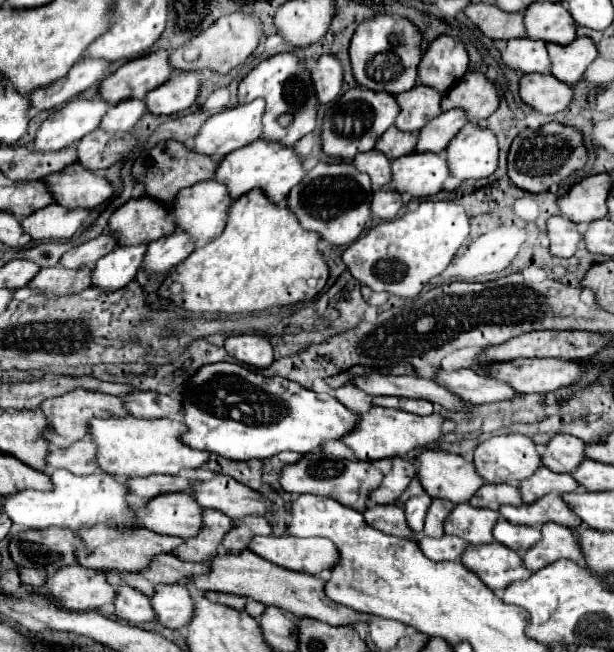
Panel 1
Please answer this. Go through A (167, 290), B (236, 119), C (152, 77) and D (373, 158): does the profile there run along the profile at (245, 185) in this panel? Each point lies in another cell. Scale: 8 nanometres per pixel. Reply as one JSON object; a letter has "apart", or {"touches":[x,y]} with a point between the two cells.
{"A":{"touches":[262,191]},"B":{"touches":[239,148]},"C":"apart","D":"apart"}

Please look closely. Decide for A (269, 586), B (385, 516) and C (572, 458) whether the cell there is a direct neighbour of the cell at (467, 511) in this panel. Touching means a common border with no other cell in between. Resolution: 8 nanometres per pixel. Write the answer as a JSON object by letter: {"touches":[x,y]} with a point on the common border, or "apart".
{"A":"apart","B":"apart","C":"apart"}

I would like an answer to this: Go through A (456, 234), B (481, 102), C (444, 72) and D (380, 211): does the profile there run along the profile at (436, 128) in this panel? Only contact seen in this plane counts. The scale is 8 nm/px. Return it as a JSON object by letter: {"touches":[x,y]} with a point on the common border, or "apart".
{"A":"apart","B":{"touches":[460,109]},"C":"apart","D":"apart"}

